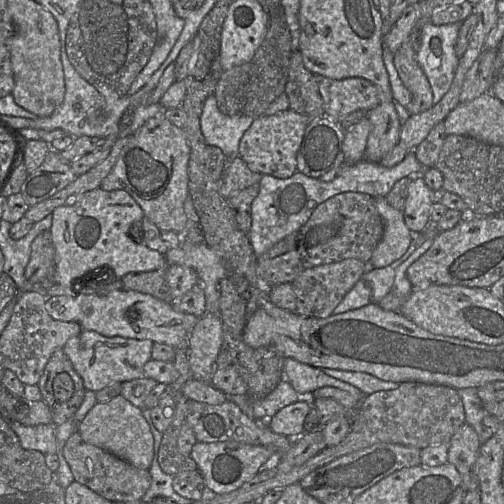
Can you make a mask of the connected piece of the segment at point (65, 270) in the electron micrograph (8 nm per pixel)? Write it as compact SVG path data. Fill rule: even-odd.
M96 188L57 207L51 216L49 232L55 250L55 270L49 284L78 289L99 276L103 277L102 283L107 284L130 272L148 272L169 266L165 255L145 245L141 227L144 212L124 190Z

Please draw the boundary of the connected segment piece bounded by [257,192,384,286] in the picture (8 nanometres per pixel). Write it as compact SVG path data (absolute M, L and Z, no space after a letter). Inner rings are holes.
M344 192L316 207L308 221L257 259L257 274L268 286L292 283L304 270L315 266L356 258L370 261L384 232L375 198L366 193Z

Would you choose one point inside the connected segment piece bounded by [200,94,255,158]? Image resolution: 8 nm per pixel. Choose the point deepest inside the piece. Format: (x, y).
(218, 129)

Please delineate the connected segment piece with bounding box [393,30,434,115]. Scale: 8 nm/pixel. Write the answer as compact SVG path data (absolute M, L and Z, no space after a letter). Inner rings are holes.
M416 30L412 38L401 44L394 53L394 65L399 76L411 93L411 102L406 107L409 115L431 108L433 93L429 81L416 59Z

